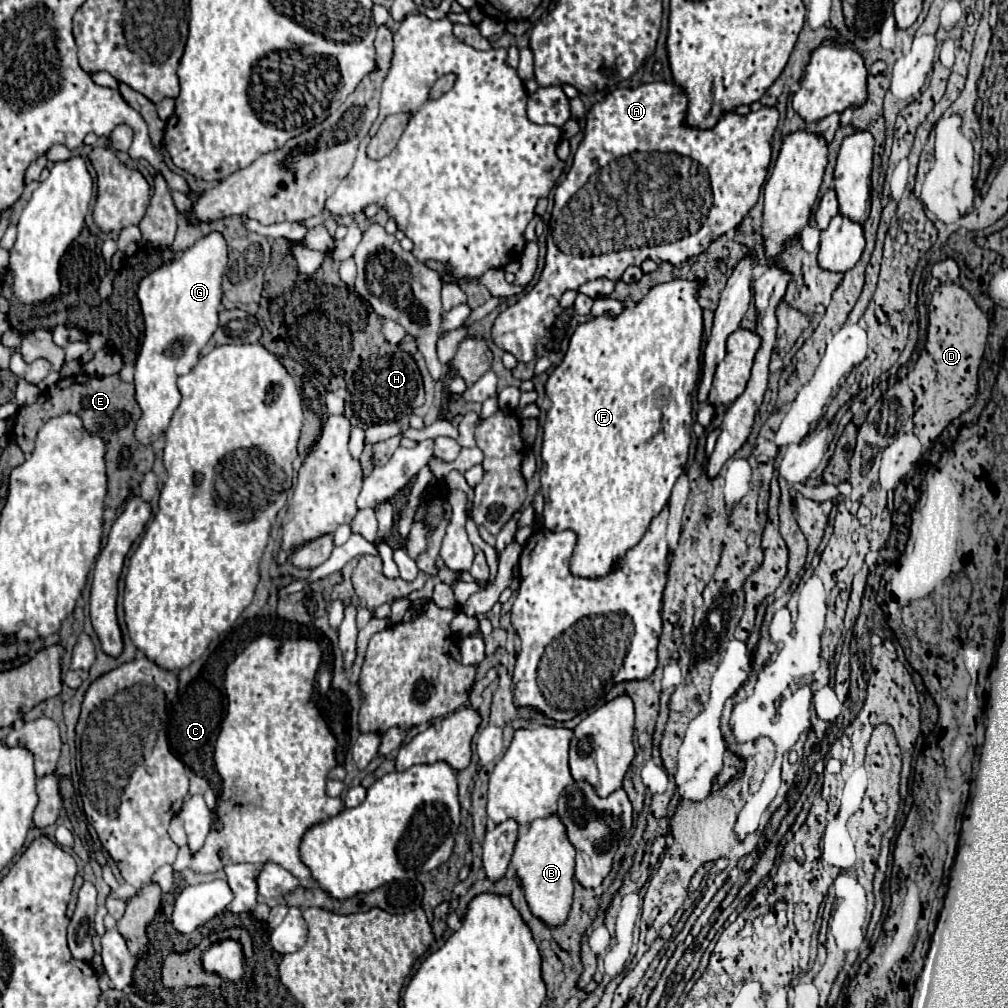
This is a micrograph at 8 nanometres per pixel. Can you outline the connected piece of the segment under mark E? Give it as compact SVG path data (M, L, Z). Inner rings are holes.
M74 375L60 379L54 389L48 389L46 399L38 403L38 399L32 405L24 405L22 413L18 409L16 421L14 421L14 441L24 451L24 455L30 455L34 449L36 433L44 427L46 421L52 417L74 413L82 419L82 425L90 435L98 435L106 439L106 475L108 475L108 495L106 495L106 507L118 509L136 489L138 483L144 479L144 475L154 465L154 453L152 447L144 447L134 439L134 427L138 417L142 415L136 399L134 399L134 387L130 383L120 381L118 375L110 377L86 377L86 375Z

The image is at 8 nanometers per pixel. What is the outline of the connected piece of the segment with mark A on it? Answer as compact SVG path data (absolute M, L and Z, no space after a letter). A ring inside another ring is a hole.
M660 81L660 83L646 83L636 89L616 89L610 95L606 95L604 101L596 103L590 109L586 119L584 139L574 155L574 163L566 179L556 187L554 193L554 211L550 219L546 265L540 273L540 279L514 305L500 311L500 315L492 323L492 341L502 351L512 353L518 361L524 363L534 361L536 341L542 335L546 335L546 331L554 325L556 321L554 309L558 307L564 291L578 289L580 285L598 277L620 279L626 267L642 265L642 261L646 261L648 257L658 263L666 261L672 265L696 257L702 251L706 251L714 239L738 227L740 221L748 215L748 211L756 205L760 187L766 181L772 159L770 141L778 125L778 111L774 107L762 107L758 109L758 113L748 113L746 117L740 117L738 113L730 111L722 115L722 119L714 129L702 131L684 125L686 103L688 103L686 95L682 93L680 87Z

